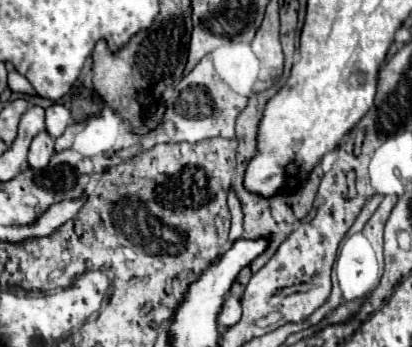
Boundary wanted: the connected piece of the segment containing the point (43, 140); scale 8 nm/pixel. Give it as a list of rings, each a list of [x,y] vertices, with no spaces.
[[[41,131],[35,135],[33,143],[31,143],[31,149],[29,149],[29,157],[27,157],[27,163],[35,169],[45,169],[51,155],[55,153],[53,149],[53,143],[55,139],[47,133],[47,131]]]

